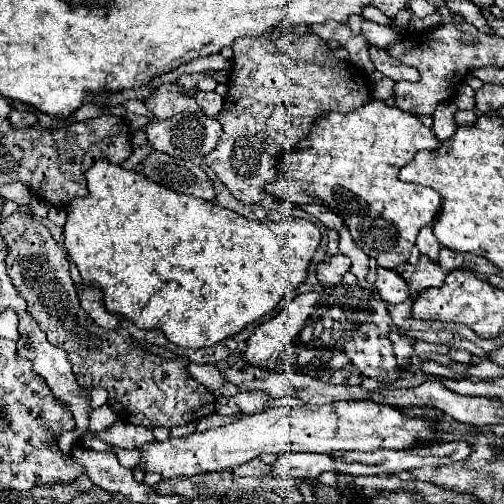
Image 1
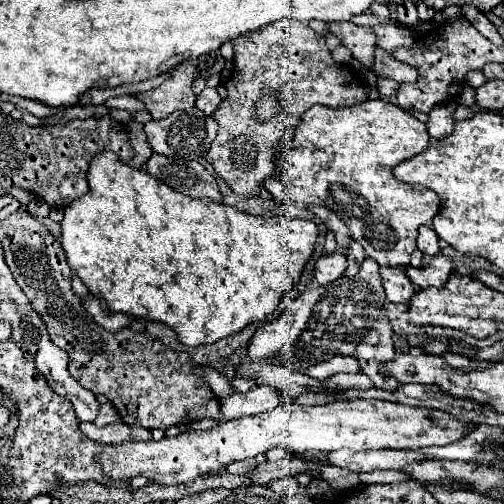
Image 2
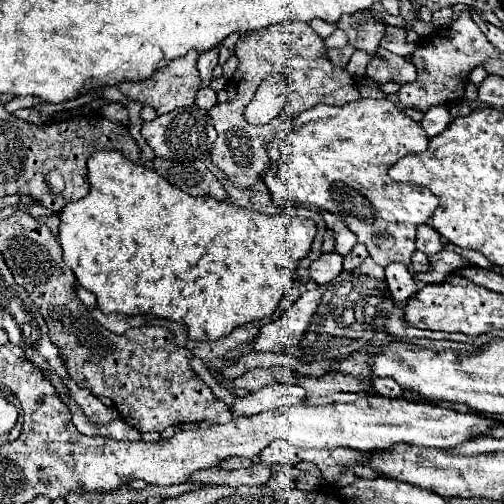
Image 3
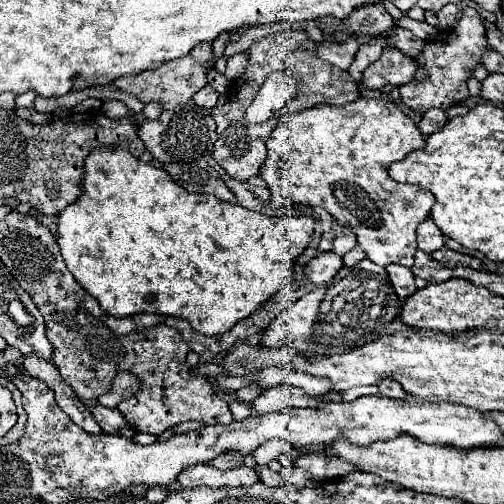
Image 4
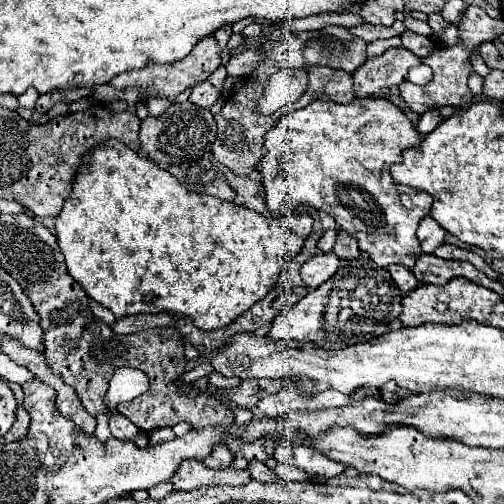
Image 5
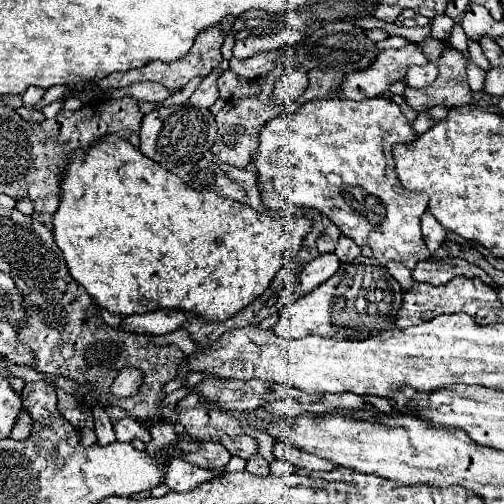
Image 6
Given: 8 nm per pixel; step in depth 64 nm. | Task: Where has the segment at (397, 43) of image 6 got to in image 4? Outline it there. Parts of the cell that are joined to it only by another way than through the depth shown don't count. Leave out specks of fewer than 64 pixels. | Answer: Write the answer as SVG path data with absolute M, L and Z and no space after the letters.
M380 37L375 41L360 46L354 62L348 69L349 74L356 82L360 81L360 78L368 65L380 58L382 51L386 47L386 39L384 37Z

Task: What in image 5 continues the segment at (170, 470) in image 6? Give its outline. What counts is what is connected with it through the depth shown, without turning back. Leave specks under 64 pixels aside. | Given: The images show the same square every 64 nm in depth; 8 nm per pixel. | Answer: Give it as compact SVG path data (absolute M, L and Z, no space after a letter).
M182 460L174 476L170 478L170 484L176 490L194 490L200 486L216 486L216 484L246 484L250 480L248 470L212 470L206 468L198 460Z

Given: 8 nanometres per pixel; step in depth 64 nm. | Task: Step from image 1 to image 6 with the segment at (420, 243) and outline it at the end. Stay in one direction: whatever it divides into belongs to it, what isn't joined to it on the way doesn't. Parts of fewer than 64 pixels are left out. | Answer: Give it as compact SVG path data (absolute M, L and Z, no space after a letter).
M428 210L424 212L420 222L422 222L422 234L424 234L424 242L426 242L428 250L436 252L442 246L442 242L446 240L446 228Z

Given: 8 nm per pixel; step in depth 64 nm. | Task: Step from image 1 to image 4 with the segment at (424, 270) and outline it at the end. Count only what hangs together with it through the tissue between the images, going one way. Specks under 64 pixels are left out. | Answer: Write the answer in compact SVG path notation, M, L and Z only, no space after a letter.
M440 248L432 254L440 264L448 264L448 266L454 266L454 264L464 264L464 266L472 266L476 270L486 270L482 260L476 258L476 256L470 256L470 254L460 254L460 252L454 252L450 248Z

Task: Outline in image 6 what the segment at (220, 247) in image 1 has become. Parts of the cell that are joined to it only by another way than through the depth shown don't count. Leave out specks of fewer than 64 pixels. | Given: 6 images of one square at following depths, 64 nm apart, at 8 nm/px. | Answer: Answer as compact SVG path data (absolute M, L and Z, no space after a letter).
M106 134L106 136L98 138L96 142L92 142L92 146L72 152L72 156L64 168L64 174L62 174L60 206L58 206L56 214L52 216L52 226L54 226L54 230L52 230L54 242L64 252L64 260L70 270L70 276L88 290L88 294L94 298L94 302L100 308L106 308L108 312L118 314L118 316L132 316L132 314L142 314L142 312L154 312L160 308L174 308L174 310L198 314L208 322L230 318L232 314L242 310L246 304L250 304L256 296L260 296L268 288L270 280L274 278L274 274L278 272L282 262L296 256L296 252L302 246L304 236L312 228L310 220L302 218L302 216L266 216L246 204L240 204L232 198L224 198L216 192L198 192L192 186L184 184L178 176L164 170L160 164L146 158L130 142L126 142L114 134Z

